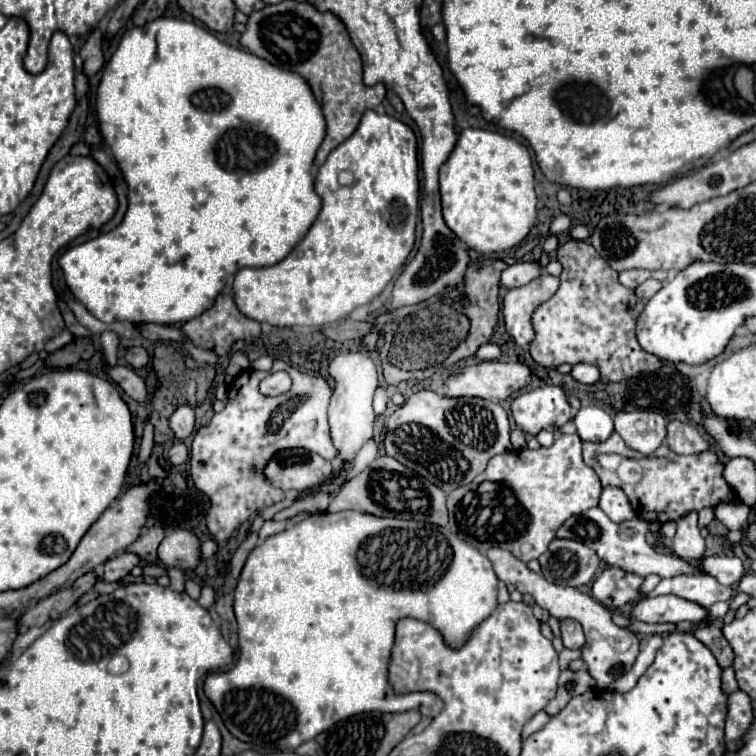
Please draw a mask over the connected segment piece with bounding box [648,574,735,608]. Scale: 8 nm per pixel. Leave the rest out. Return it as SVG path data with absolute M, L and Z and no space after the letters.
M679 576L679 578L663 578L658 586L649 593L649 597L666 595L672 593L679 598L693 600L705 608L719 600L729 600L735 596L731 586L721 586L713 576Z

